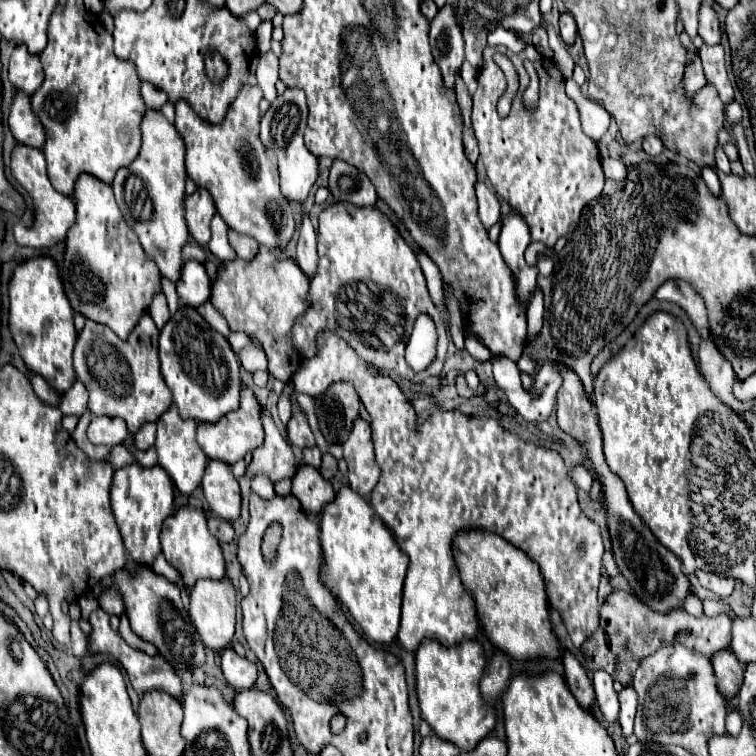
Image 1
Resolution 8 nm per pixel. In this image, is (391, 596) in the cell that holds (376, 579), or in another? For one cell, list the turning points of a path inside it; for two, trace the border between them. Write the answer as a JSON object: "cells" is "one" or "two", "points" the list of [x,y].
{"cells":"one","points":[[384,585]]}

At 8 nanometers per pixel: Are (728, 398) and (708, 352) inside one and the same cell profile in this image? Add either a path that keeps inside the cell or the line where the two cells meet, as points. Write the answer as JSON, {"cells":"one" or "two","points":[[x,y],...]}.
{"cells":"one","points":[[722,386]]}

